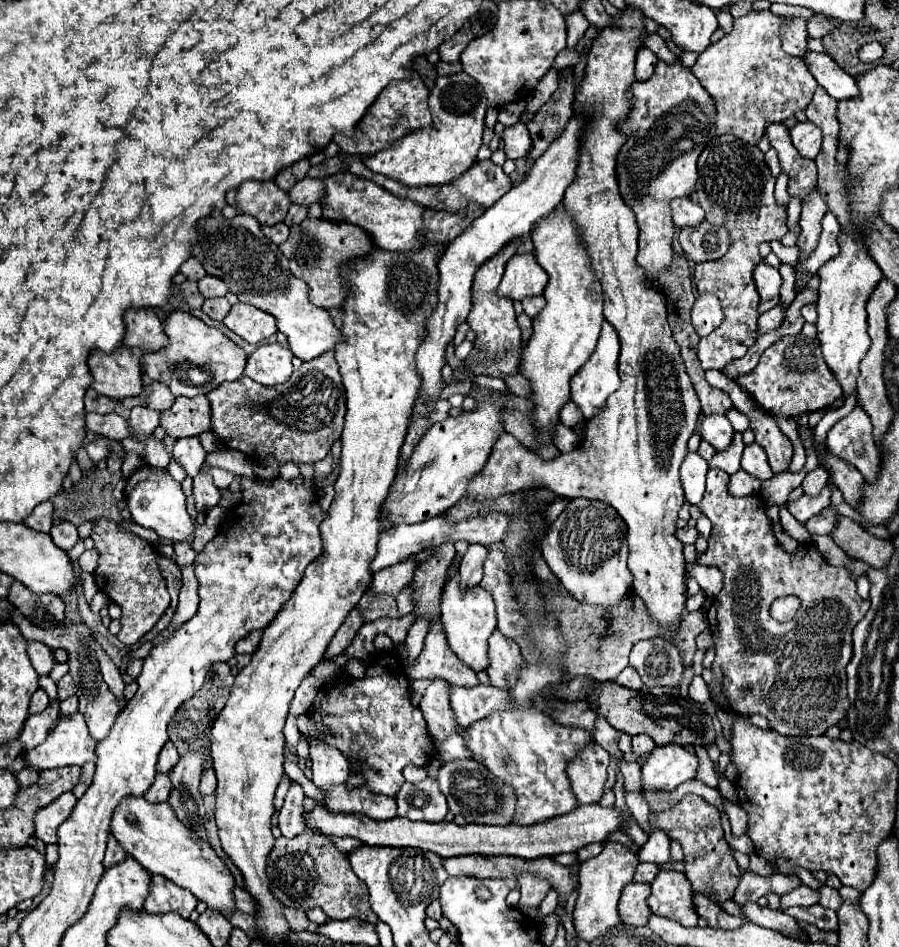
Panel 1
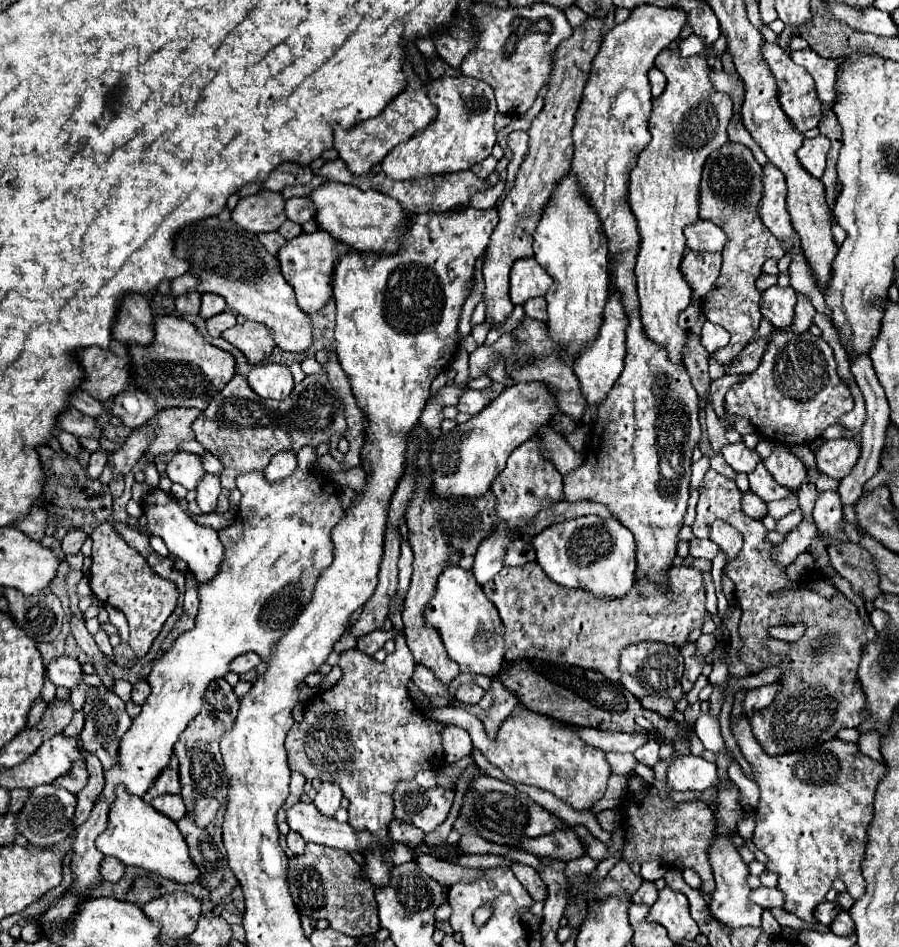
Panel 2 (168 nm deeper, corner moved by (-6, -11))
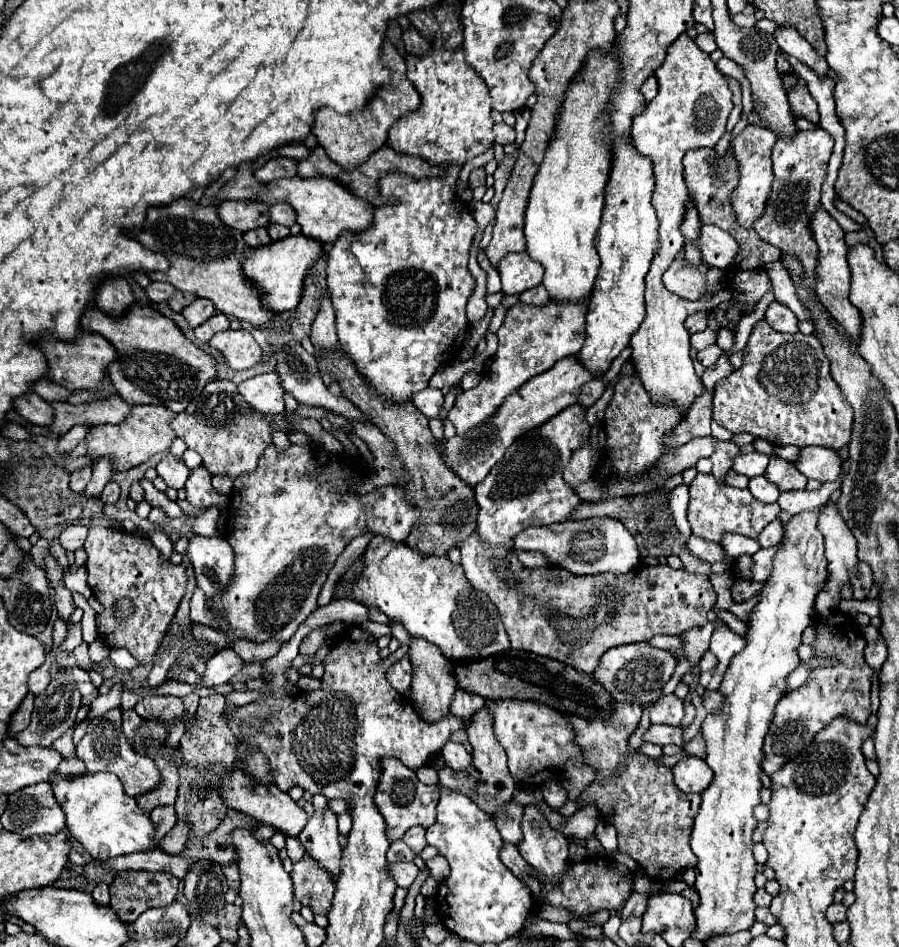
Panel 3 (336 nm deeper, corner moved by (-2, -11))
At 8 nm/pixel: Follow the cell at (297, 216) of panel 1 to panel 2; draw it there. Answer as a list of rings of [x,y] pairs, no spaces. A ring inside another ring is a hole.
[[[285,221],[277,231],[279,231],[285,239],[293,239],[293,237],[301,235],[301,227],[299,227],[297,223],[293,223],[293,221]]]

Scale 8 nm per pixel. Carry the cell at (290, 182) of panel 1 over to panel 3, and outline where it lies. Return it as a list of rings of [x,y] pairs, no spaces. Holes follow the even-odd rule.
[[[273,157],[255,173],[255,179],[265,185],[267,181],[275,181],[275,179],[283,179],[283,177],[295,177],[295,175],[297,175],[297,161],[295,159]]]

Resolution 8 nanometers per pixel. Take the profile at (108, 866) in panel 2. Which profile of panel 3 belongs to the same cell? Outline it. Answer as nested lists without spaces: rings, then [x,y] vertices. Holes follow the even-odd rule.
[[[99,881],[97,885],[95,885],[95,889],[93,889],[93,899],[97,901],[97,903],[101,903],[101,905],[107,905],[109,903],[109,887],[107,887],[107,883],[103,883],[103,881]]]

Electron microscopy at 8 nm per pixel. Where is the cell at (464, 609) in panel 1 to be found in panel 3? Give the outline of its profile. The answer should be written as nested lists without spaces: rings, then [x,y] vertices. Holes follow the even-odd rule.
[[[375,535],[369,541],[367,551],[363,553],[363,561],[363,575],[355,581],[353,589],[345,593],[337,585],[337,597],[351,597],[359,603],[365,603],[367,607],[381,609],[391,621],[401,621],[411,637],[423,637],[429,643],[437,645],[449,661],[477,661],[491,655],[499,655],[509,649],[509,639],[495,605],[487,599],[485,593],[473,589],[461,565],[451,563],[447,557],[421,557],[419,553],[413,553],[413,549],[409,549],[405,543],[391,541],[381,535]]]

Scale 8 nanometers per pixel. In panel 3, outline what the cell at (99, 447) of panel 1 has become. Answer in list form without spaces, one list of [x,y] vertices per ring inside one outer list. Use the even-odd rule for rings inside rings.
[[[85,465],[83,469],[71,473],[71,489],[73,489],[75,493],[83,493],[83,489],[85,489],[87,483],[89,483],[89,479],[91,479],[91,465]]]

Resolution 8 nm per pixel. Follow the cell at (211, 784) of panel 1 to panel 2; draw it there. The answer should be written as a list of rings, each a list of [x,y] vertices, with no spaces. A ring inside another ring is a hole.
[[[203,797],[203,799],[197,799],[195,801],[195,809],[193,809],[193,821],[195,825],[199,827],[205,827],[207,823],[213,821],[215,813],[219,809],[219,801],[217,799],[211,799],[211,797]]]

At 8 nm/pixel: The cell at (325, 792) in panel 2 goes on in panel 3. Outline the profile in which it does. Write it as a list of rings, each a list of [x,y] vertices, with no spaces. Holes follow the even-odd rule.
[[[329,807],[323,811],[315,811],[303,833],[299,833],[299,839],[305,845],[305,849],[315,859],[319,859],[319,863],[325,865],[335,879],[339,879],[339,859],[341,859],[341,847],[337,835],[339,835],[337,815]]]

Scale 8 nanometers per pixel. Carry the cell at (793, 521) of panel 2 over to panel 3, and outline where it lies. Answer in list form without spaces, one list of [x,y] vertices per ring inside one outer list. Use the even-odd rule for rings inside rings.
[[[781,519],[771,521],[771,523],[759,533],[759,537],[757,537],[757,541],[759,541],[761,547],[777,545],[781,539],[783,539],[783,523],[781,523]]]

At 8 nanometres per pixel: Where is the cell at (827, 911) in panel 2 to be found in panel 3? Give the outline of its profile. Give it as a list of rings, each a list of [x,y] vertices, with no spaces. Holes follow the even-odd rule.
[[[831,903],[829,905],[829,909],[827,909],[827,921],[829,923],[839,923],[839,921],[845,921],[845,905],[841,905],[841,903]]]

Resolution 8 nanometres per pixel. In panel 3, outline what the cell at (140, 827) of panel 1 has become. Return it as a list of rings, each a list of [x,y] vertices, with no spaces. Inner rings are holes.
[[[85,773],[73,779],[61,779],[53,775],[51,783],[59,805],[65,811],[67,829],[87,849],[87,853],[93,855],[93,859],[109,861],[119,855],[151,851],[159,847],[155,841],[157,825],[151,821],[149,813],[145,813],[137,801],[125,793],[119,777],[113,773]]]

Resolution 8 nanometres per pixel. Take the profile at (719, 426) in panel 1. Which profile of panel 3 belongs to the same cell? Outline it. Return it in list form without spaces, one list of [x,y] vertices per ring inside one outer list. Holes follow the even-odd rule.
[[[757,451],[739,453],[733,461],[733,471],[747,475],[747,477],[757,477],[757,475],[765,473],[767,463],[769,463],[769,457],[763,453],[757,453]]]

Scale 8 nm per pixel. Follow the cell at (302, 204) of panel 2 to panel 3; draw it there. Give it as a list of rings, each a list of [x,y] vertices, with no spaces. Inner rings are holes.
[[[275,203],[273,207],[271,207],[271,211],[269,211],[269,215],[271,215],[271,221],[273,223],[281,223],[281,225],[287,225],[287,227],[291,227],[295,221],[297,221],[297,213],[295,213],[295,209],[289,205],[289,203]]]

